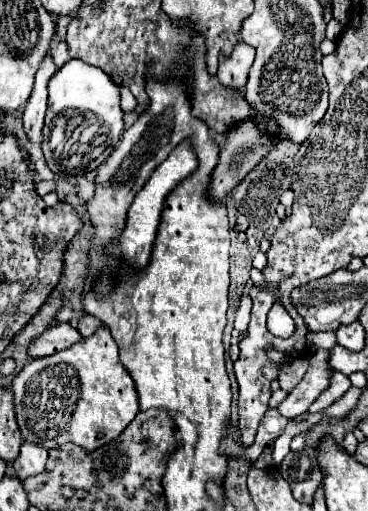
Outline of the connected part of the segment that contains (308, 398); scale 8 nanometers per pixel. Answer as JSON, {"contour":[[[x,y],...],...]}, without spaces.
{"contour":[[[317,349],[309,359],[309,369],[301,383],[287,395],[285,401],[279,403],[279,413],[287,419],[293,419],[309,409],[309,405],[329,387],[329,365],[327,365],[327,349]]]}

